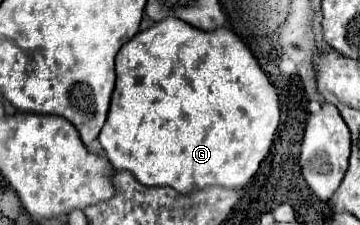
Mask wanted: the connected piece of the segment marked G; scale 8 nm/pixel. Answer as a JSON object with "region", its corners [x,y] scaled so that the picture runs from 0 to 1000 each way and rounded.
{"region":[[[458,80],[425,107],[419,124],[375,151],[347,204],[336,204],[319,276],[325,276],[325,373],[314,400],[314,444],[308,444],[297,542],[286,560],[286,587],[275,596],[275,631],[319,756],[364,764],[403,827],[475,827],[497,862],[525,862],[569,827],[625,827],[625,836],[653,836],[653,844],[686,827],[686,809],[719,756],[719,729],[731,720],[731,702],[742,693],[753,658],[764,578],[775,560],[775,453],[769,453],[769,409],[758,373],[747,364],[742,329],[725,311],[719,276],[708,267],[686,196],[647,133],[614,124],[614,133],[564,142],[564,133],[525,116],[519,98],[503,98],[497,80]]]}

